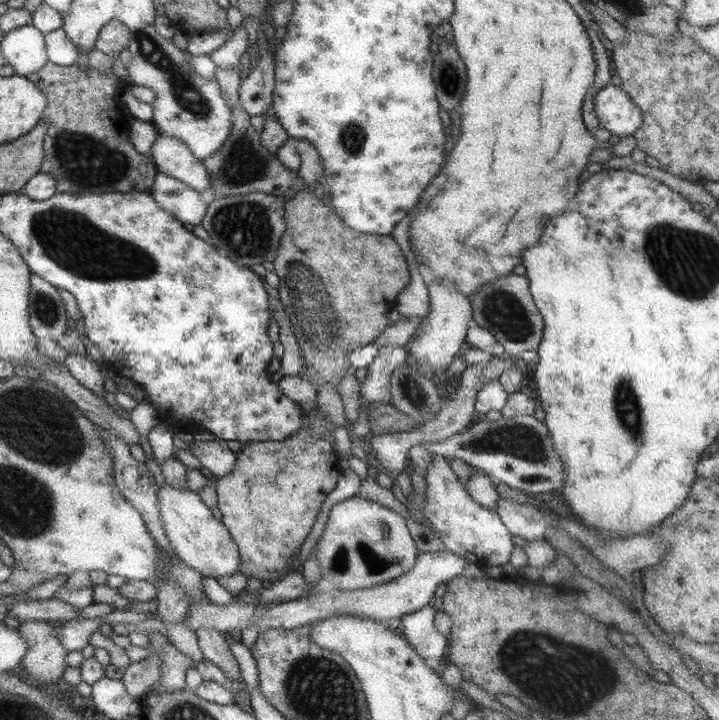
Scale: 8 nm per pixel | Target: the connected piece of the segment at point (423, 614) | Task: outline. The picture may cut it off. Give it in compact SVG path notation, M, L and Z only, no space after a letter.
M426 605L402 618L403 635L414 650L434 669L445 661L444 652L448 638L435 629L435 616L438 610Z

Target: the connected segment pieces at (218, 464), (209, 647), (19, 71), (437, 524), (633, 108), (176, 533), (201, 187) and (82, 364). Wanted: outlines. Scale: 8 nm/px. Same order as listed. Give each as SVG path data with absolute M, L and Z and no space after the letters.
M216 439L187 443L190 445L190 452L200 460L202 470L208 475L219 479L234 471L237 456L228 448L226 441Z
M201 628L196 632L203 658L221 668L226 678L244 684L238 662L232 655L224 635L213 628Z
M33 24L5 33L1 49L6 62L14 67L14 73L20 77L38 73L49 62L45 35Z
M431 453L432 466L426 472L427 497L423 502L422 514L444 542L446 551L466 558L466 561L484 569L500 566L510 561L512 550L519 544L494 510L480 506L458 481L449 461Z
M616 81L606 83L594 93L594 110L599 126L619 137L636 135L643 123L641 109L618 86Z
M165 484L161 489L157 488L157 497L168 542L181 562L210 579L220 580L239 572L241 560L238 546L222 521L212 515L199 493L174 489Z
M158 132L149 156L158 173L171 176L200 194L211 189L205 164L179 138Z
M75 353L67 356L64 365L82 386L85 386L88 390L105 400L104 391L106 389L104 380L106 376L101 373L96 362L91 358L86 359Z

